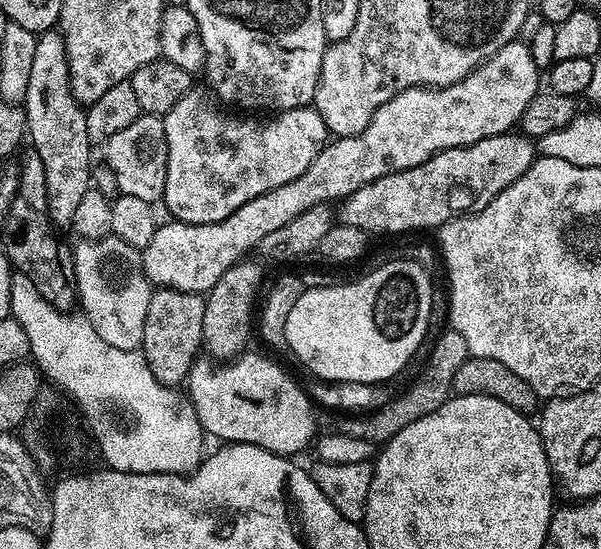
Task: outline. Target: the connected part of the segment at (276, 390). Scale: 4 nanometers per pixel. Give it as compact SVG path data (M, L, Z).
M249 354L221 362L201 357L194 362L187 380L187 398L201 422L202 432L221 439L217 441L222 444L246 443L286 457L297 457L308 447L310 450L318 431L313 420L314 404L306 388L304 391L267 356Z

